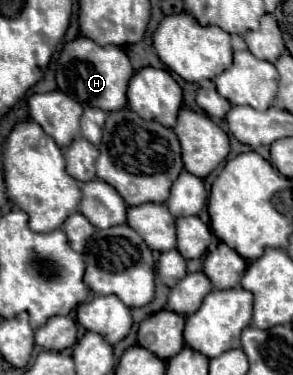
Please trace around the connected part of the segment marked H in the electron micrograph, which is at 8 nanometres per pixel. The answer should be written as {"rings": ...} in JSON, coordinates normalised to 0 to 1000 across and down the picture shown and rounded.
{"rings":[[[263,96],[229,112],[195,160],[195,229],[276,283],[345,288],[358,299],[420,293],[433,283],[433,224],[454,203],[454,176],[406,123],[338,123],[297,96]]]}

